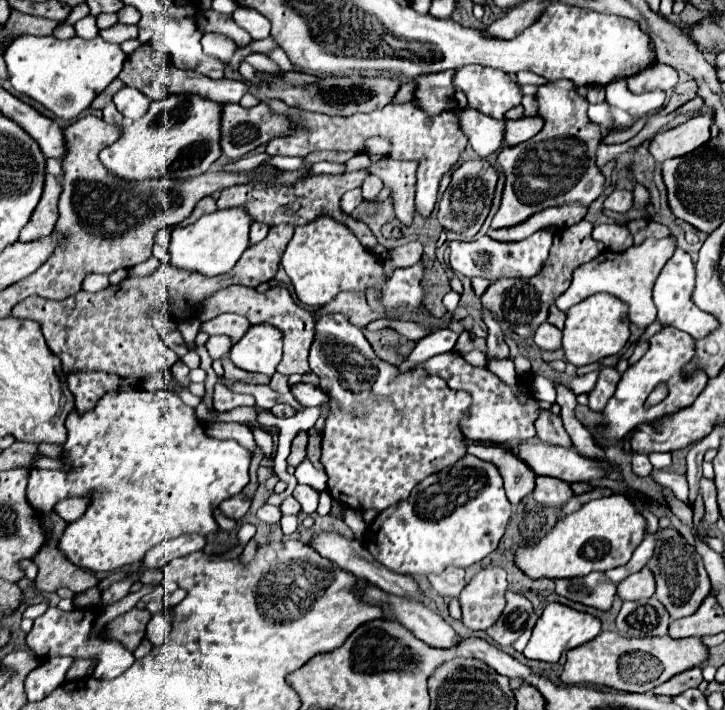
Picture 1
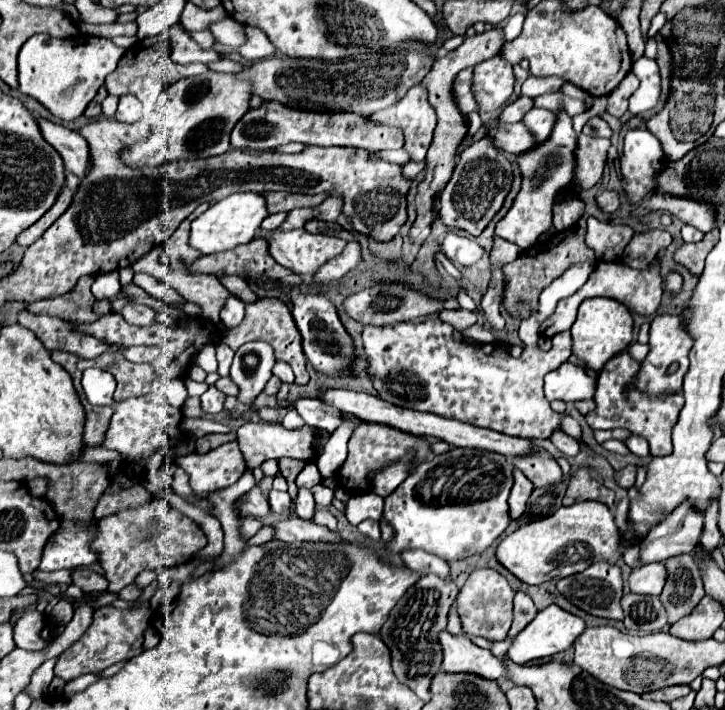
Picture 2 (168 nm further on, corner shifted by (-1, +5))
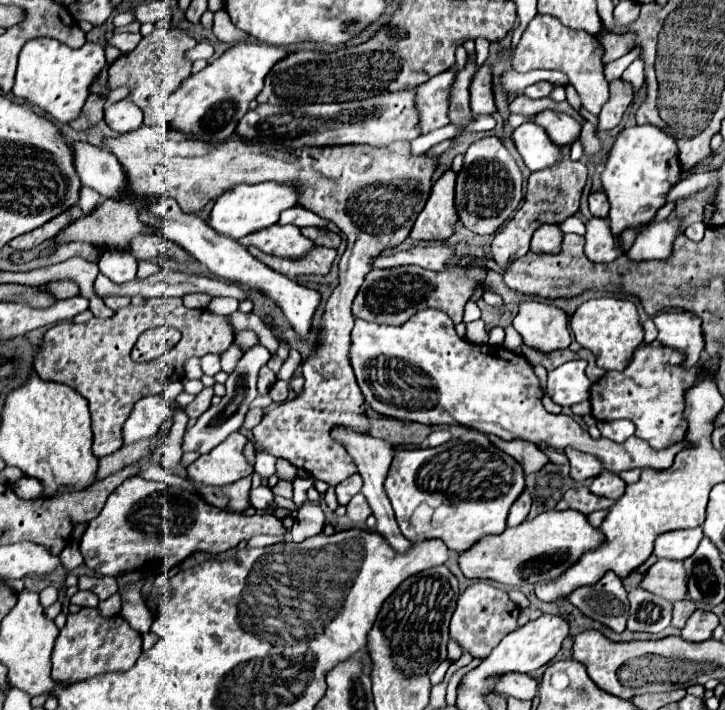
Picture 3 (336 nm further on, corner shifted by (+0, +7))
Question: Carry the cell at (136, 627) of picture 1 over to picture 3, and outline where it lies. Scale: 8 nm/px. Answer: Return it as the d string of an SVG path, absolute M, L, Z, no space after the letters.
M85 607L75 615L67 615L67 625L61 629L53 649L51 677L61 683L77 683L109 671L127 671L135 665L141 651L141 633L131 629L123 617L103 617L97 607Z

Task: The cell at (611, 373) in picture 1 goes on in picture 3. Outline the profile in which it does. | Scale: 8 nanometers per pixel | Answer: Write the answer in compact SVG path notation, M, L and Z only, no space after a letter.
M639 347L623 371L607 371L591 387L591 415L597 421L629 419L637 427L635 435L655 449L679 443L687 429L683 425L683 389L695 381L695 373L701 373L701 365L691 369L671 365L671 353L669 347Z

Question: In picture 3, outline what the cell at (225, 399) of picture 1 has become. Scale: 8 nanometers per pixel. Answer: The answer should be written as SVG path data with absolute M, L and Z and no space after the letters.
M205 387L195 399L193 399L193 403L189 403L187 405L187 415L191 417L191 419L197 419L199 415L203 415L209 407L211 407L211 399L213 399L213 387Z

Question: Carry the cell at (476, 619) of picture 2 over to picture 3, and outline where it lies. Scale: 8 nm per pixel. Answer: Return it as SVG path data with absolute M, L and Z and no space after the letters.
M485 581L471 583L457 599L457 609L451 619L451 637L473 657L487 657L505 635L517 629L519 607L509 599L507 591L497 589Z

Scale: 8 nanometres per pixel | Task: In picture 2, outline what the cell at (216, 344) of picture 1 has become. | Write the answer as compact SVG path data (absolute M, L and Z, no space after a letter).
M212 345L204 347L196 357L196 365L202 367L206 373L214 373L216 367L218 367L218 363L216 363L216 347L212 347Z

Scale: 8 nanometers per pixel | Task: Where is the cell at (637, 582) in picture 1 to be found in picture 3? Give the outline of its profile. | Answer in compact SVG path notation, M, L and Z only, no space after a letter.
M659 559L653 567L649 567L639 587L667 601L681 601L687 597L687 577L683 573L683 563Z

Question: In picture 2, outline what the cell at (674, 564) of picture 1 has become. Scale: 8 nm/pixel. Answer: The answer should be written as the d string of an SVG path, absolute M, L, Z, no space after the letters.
M678 555L668 559L666 569L668 569L668 583L660 599L668 613L668 625L672 625L678 619L692 613L692 609L704 597L704 587L692 555Z

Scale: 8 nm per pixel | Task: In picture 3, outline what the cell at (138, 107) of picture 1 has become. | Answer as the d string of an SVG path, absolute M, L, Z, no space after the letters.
M121 99L105 109L105 123L117 133L137 129L141 125L141 121L143 121L141 109L135 103L131 103L129 99Z

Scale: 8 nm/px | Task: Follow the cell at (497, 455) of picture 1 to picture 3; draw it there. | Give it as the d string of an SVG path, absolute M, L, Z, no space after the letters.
M523 491L523 493L517 497L517 501L511 505L511 509L509 509L507 525L509 525L509 527L519 525L519 523L527 517L529 507L531 507L531 495L529 495L529 491Z

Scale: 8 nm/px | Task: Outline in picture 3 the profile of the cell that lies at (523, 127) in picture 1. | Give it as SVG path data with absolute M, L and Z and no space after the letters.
M551 109L537 113L533 121L547 131L549 139L555 145L571 145L579 137L579 131L581 131L581 125L573 117L569 117L567 113L551 111Z

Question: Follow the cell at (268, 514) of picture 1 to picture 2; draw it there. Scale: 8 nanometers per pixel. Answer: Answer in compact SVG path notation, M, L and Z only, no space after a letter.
M258 487L250 489L246 495L244 495L244 501L240 505L240 515L246 517L246 515L254 515L254 517L264 517L270 513L270 507L268 507L268 501L266 497L260 493Z

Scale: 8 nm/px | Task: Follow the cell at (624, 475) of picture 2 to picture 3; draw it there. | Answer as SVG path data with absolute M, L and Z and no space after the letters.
M603 471L601 475L597 475L591 483L591 493L599 493L601 497L609 497L609 499L619 499L623 493L625 493L625 487L627 483L617 475L617 473L611 473L611 471Z

